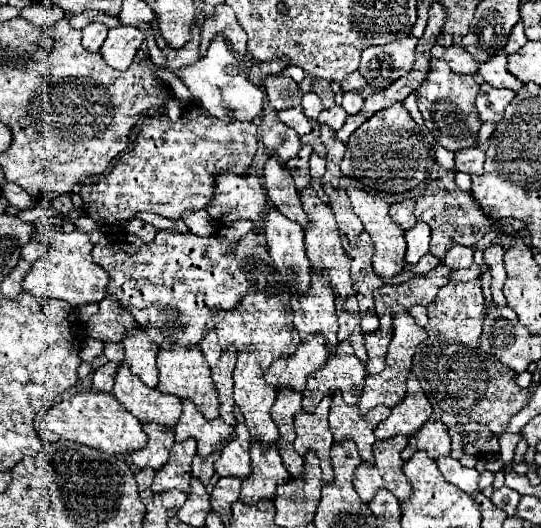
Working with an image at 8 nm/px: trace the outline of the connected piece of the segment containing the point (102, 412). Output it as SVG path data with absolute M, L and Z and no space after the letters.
M84 392L54 404L52 408L46 410L42 426L58 434L60 438L86 444L106 454L132 454L138 448L144 448L148 440L140 422L112 394L102 392Z

